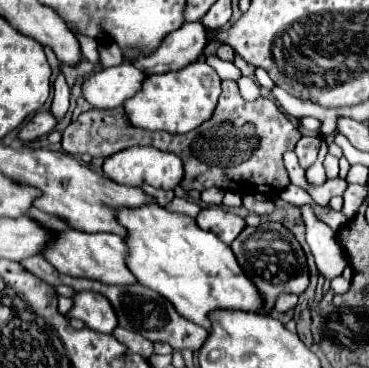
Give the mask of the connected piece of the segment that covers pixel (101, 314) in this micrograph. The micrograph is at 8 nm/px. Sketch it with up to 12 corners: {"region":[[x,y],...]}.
{"region":[[81,291],[69,317],[111,335],[119,325],[103,295]]}

